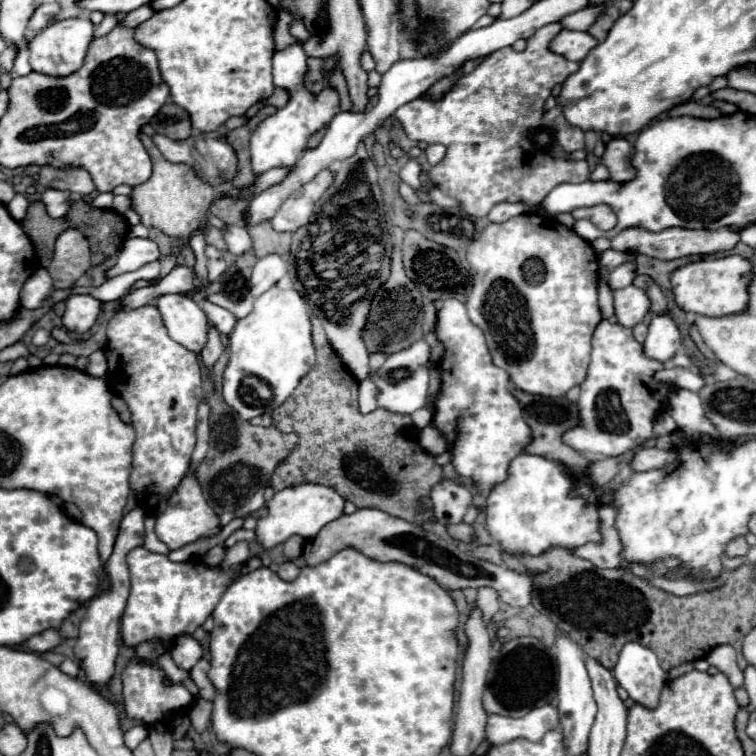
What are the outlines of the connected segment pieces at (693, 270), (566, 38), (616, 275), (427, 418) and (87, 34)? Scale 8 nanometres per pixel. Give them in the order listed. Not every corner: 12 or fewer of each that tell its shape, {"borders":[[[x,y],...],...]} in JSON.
{"borders":[[[701,259],[671,275],[683,311],[745,313],[753,263]],[[563,29],[551,49],[583,61],[599,41],[591,33]],[[623,263],[609,273],[611,289],[631,285],[635,263]],[[427,407],[415,411],[413,425],[423,429],[431,423],[431,411]],[[63,19],[29,45],[33,71],[67,77],[83,67],[91,19]]]}

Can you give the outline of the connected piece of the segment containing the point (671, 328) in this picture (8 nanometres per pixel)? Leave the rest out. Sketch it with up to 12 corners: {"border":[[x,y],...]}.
{"border":[[667,313],[653,315],[643,343],[647,357],[669,361],[681,333]]}

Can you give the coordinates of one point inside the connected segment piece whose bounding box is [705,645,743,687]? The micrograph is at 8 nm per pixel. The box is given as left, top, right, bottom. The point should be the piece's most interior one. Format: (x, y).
(723, 657)

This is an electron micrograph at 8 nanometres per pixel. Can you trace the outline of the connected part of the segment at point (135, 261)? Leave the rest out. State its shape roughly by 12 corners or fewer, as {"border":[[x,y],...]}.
{"border":[[127,239],[119,249],[115,267],[105,275],[115,277],[137,271],[159,259],[151,239]]}

